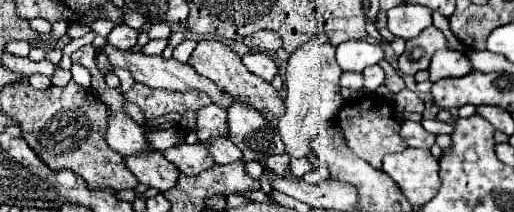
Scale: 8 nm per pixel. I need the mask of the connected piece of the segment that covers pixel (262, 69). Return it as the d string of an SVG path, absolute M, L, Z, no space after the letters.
M258 51L242 55L242 61L244 61L244 65L246 65L254 75L262 77L264 81L272 81L272 77L278 73L276 63L274 63L268 55L258 53Z

